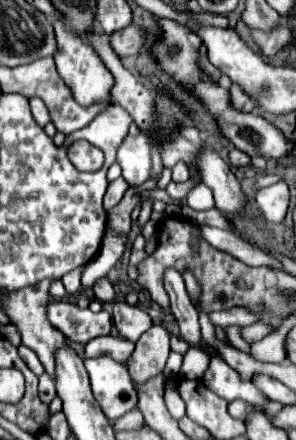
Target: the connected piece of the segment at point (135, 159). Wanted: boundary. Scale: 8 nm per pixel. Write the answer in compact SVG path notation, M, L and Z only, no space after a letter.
M140 132L138 136L126 136L118 148L116 162L122 166L122 178L130 186L144 184L152 174L152 148L146 140L146 134Z

